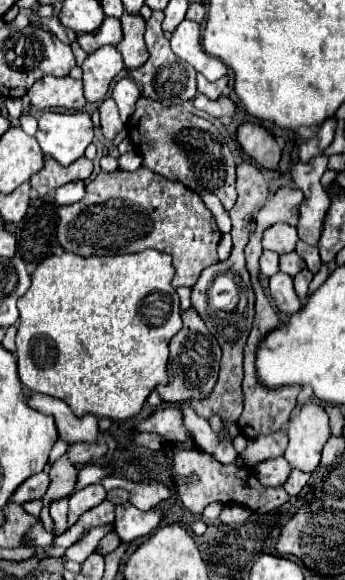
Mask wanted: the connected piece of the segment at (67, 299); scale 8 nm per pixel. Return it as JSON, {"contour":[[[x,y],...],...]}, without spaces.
{"contour":[[[144,250],[136,254],[122,254],[122,256],[78,256],[74,252],[64,252],[60,256],[50,256],[48,260],[42,260],[38,268],[32,272],[32,286],[18,300],[20,322],[16,334],[16,354],[18,354],[18,376],[22,384],[32,392],[40,392],[64,400],[72,408],[72,412],[76,412],[76,416],[84,416],[90,412],[98,418],[108,416],[114,420],[126,420],[138,414],[148,394],[156,388],[156,384],[168,382],[168,356],[170,356],[168,344],[172,336],[176,336],[178,330],[182,328],[180,298],[176,294],[176,288],[172,286],[172,278],[174,278],[172,256],[156,250]]]}

